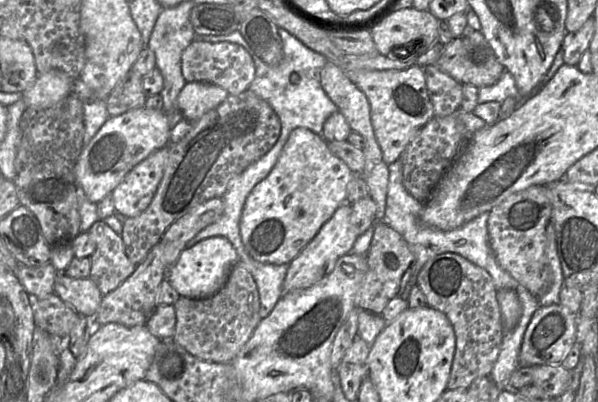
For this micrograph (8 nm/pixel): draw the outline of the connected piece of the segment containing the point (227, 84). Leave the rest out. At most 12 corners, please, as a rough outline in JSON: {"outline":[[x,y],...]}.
{"outline":[[193,40],[182,52],[187,82],[231,95],[255,77],[239,44]]}

